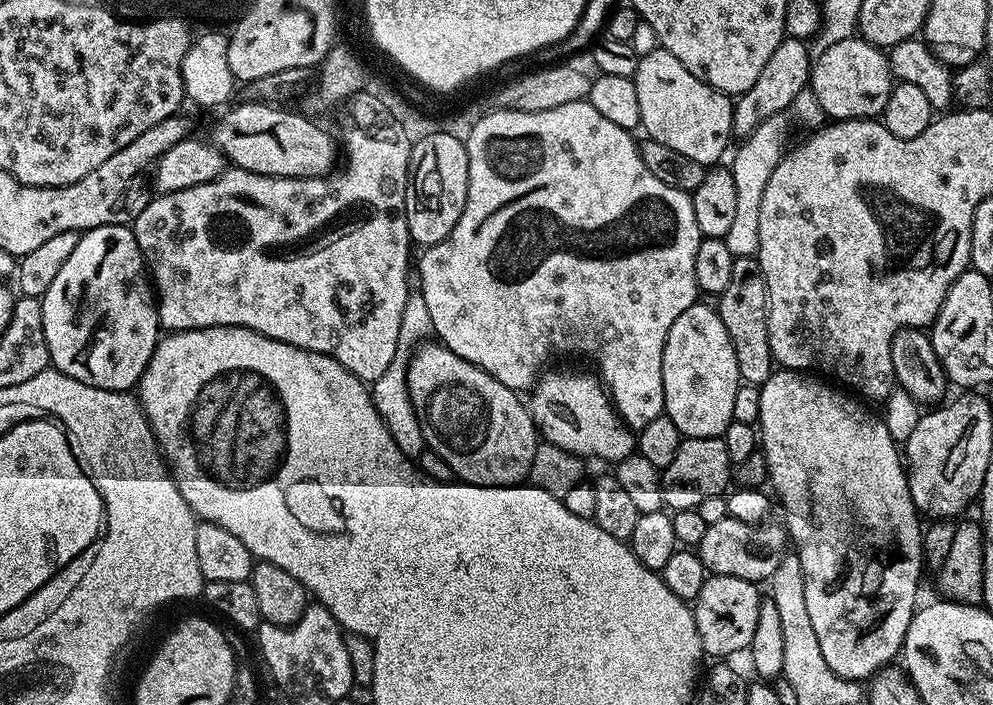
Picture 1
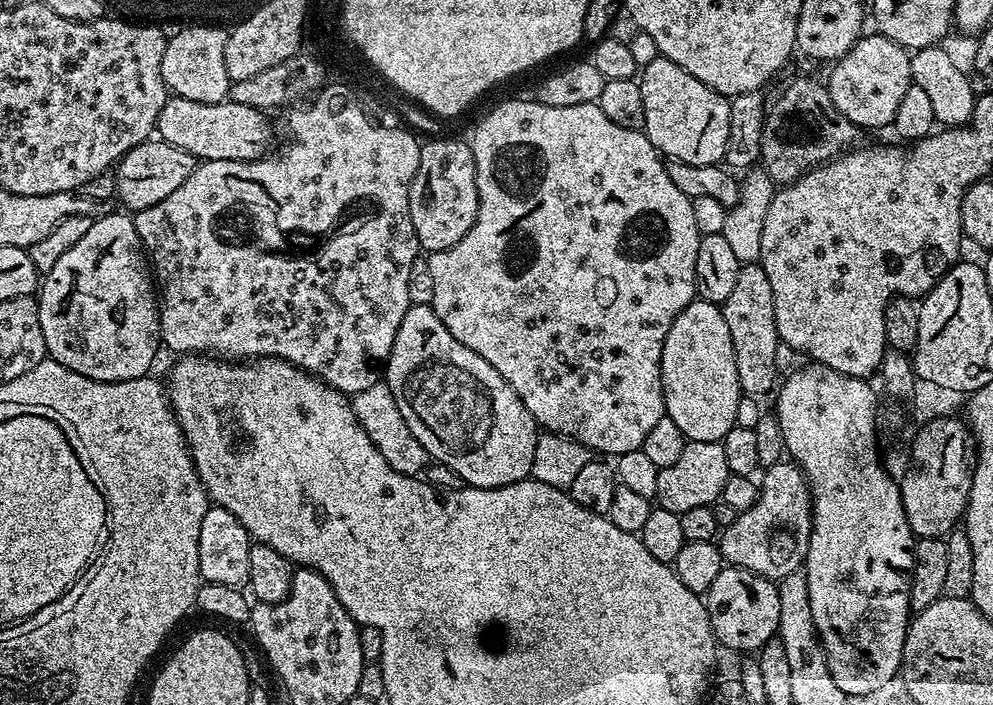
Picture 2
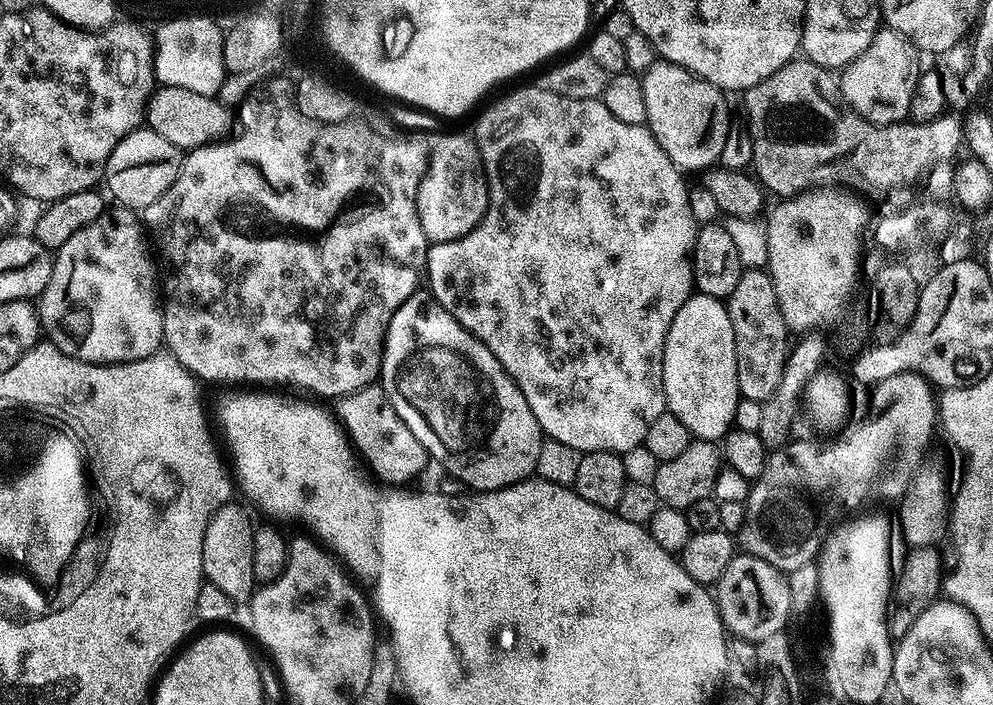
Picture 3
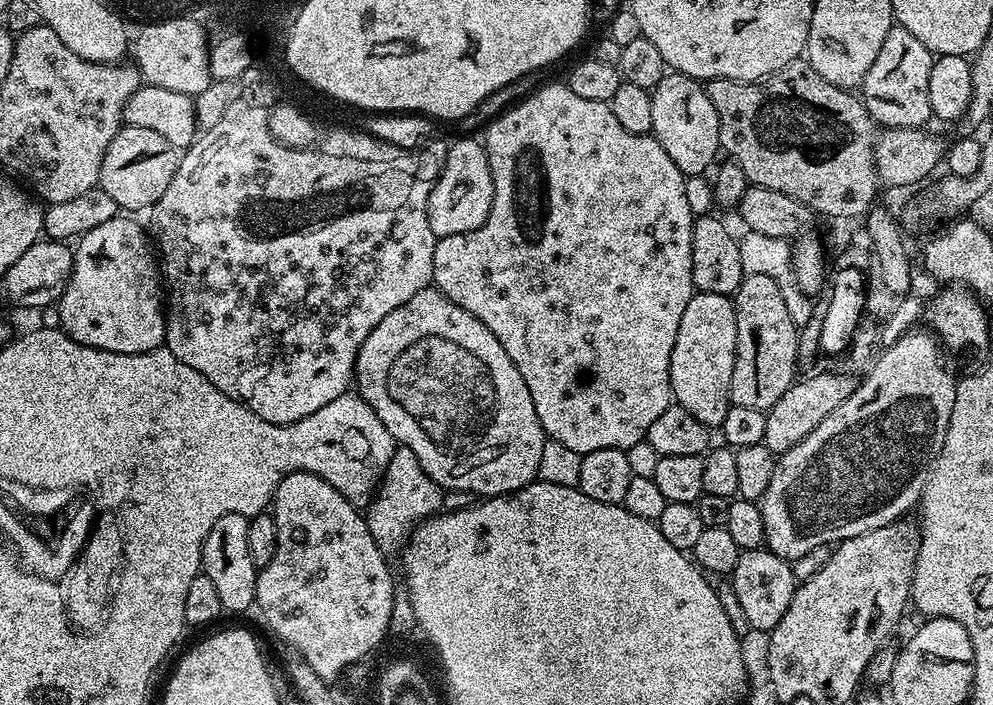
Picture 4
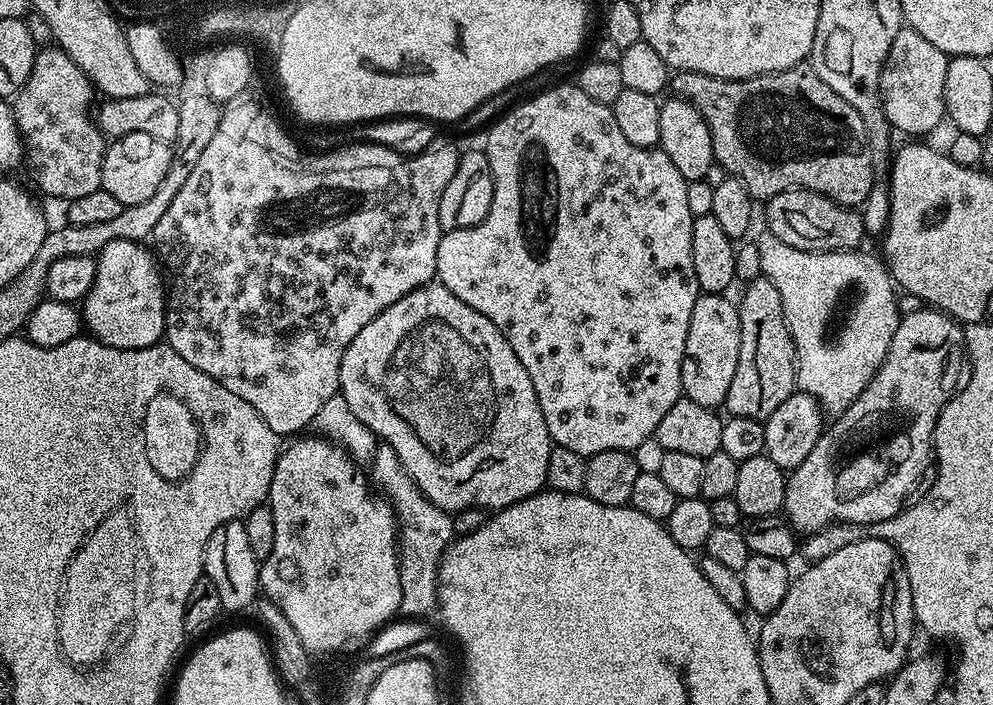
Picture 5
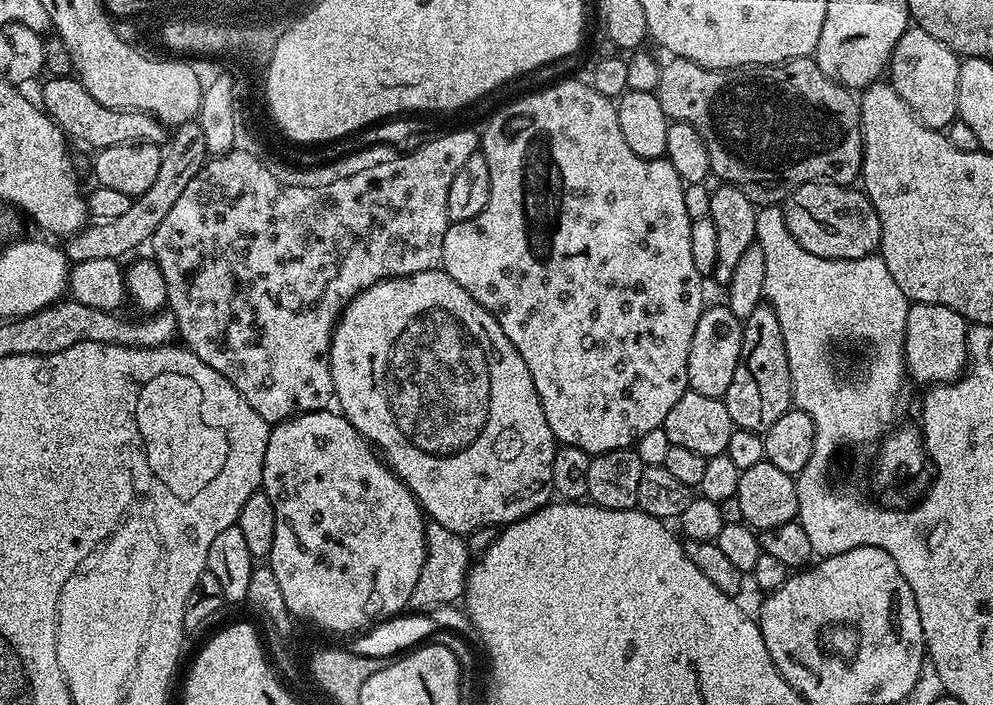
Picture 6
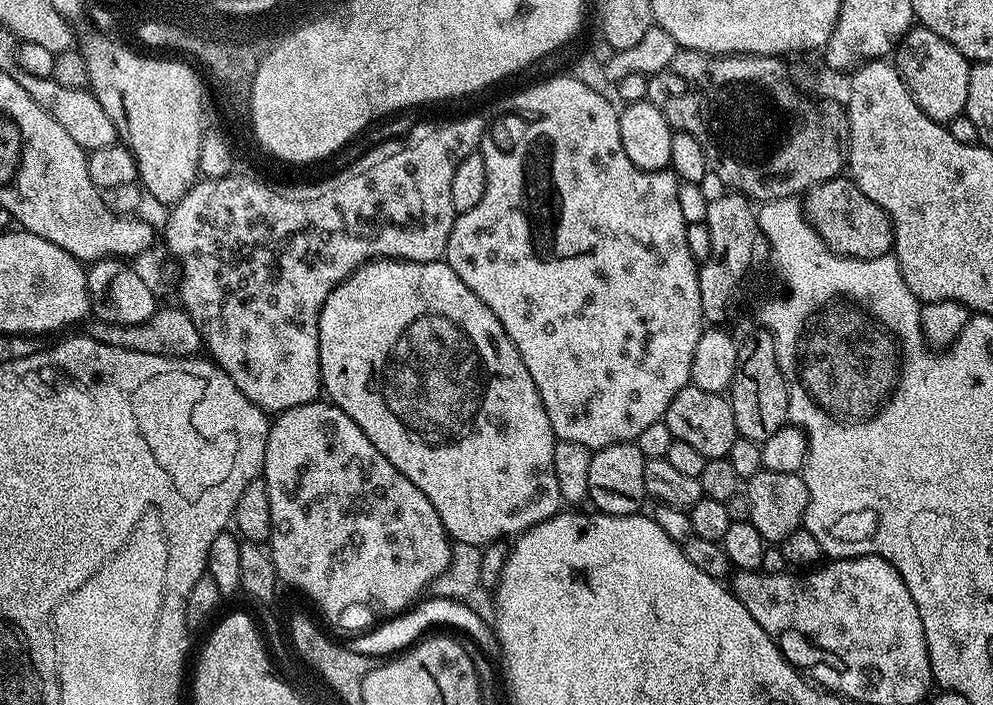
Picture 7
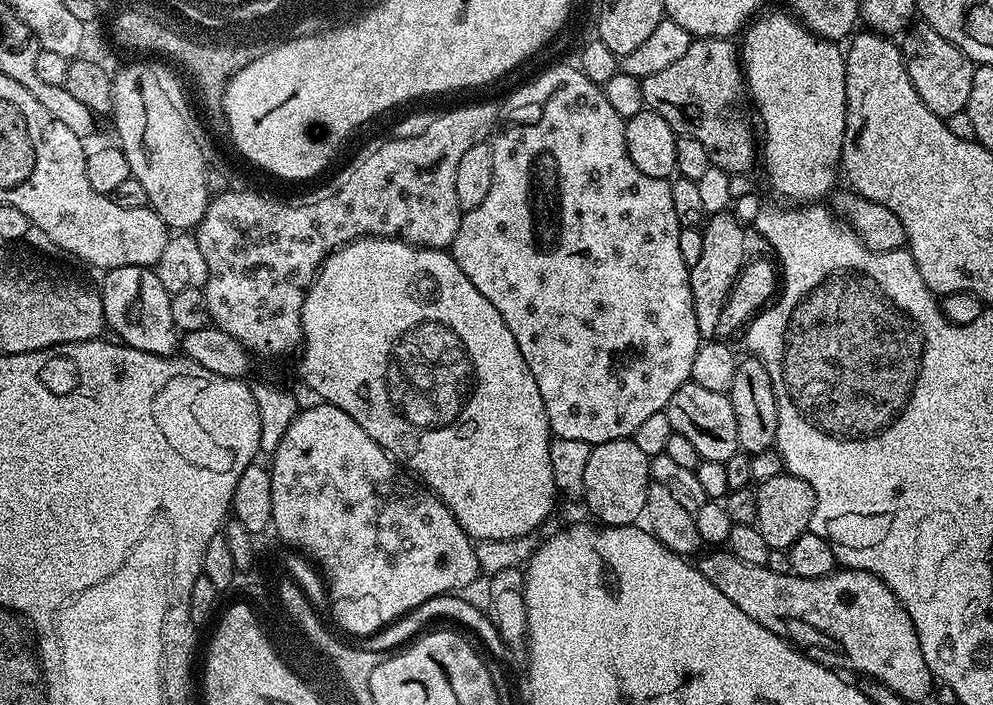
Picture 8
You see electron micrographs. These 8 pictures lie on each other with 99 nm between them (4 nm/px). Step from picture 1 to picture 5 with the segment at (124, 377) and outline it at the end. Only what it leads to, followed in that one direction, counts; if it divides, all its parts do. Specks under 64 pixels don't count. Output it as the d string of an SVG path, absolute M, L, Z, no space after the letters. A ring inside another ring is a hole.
M111 240L95 257L96 277L82 301L82 320L93 337L115 348L149 348L164 336L166 284L155 255L139 240Z

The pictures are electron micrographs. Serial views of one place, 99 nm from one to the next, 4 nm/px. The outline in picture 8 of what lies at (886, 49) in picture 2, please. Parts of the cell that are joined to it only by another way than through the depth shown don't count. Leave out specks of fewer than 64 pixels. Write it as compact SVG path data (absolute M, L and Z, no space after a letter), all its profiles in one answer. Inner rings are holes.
M917 23L909 27L903 36L904 65L910 74L914 90L918 90L918 98L922 98L928 109L941 118L965 111L970 98L970 86L974 86L976 68L973 61L968 59L961 48L942 38L942 34L938 34L938 30L934 30L929 24Z

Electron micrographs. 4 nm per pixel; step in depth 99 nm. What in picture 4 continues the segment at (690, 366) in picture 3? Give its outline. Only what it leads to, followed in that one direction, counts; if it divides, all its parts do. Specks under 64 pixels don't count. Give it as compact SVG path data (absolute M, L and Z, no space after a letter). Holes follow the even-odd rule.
M696 292L686 302L678 338L670 354L672 399L710 430L719 429L730 407L730 382L736 357L736 306L729 297Z

